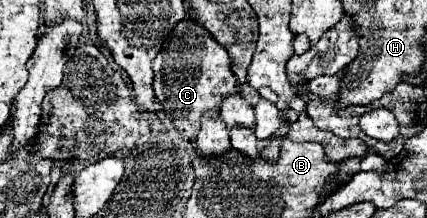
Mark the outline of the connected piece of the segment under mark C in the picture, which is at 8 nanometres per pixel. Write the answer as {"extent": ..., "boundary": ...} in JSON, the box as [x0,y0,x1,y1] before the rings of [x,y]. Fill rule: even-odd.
{"extent":[153,19,237,141],"boundary":[[[183,19],[167,37],[161,53],[153,61],[155,71],[155,97],[163,105],[165,115],[171,119],[173,127],[187,139],[195,141],[201,129],[199,117],[217,117],[223,105],[223,97],[237,93],[237,79],[231,71],[231,59],[227,51],[209,37],[209,33],[195,21]]]}

